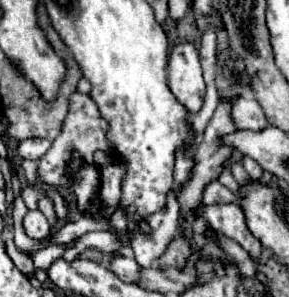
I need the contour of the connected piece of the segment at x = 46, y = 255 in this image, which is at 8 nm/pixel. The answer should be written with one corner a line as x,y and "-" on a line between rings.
46,247
42,251
38,251
34,255
34,269
48,269
48,265
52,265
52,261
56,261
56,257
60,257
64,253
66,247

